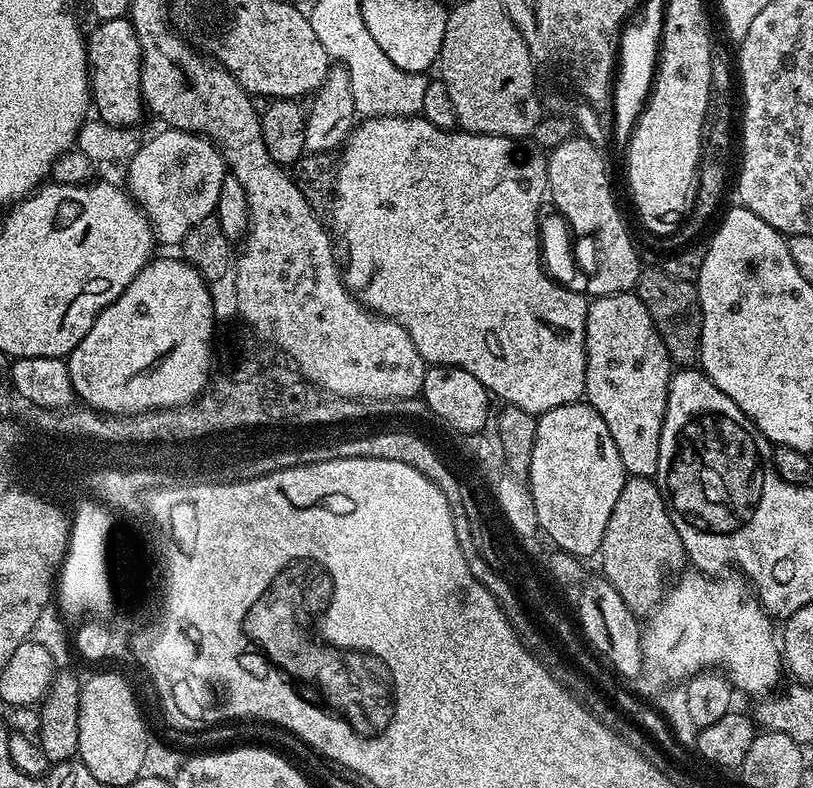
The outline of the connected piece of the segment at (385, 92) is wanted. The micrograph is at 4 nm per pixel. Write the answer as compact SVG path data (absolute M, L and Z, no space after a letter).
M352 48L356 56L352 56L350 74L350 90L354 94L354 106L361 117L374 116L418 116L422 113L422 101L426 95L429 77L422 72L396 72L398 66L392 68L394 62L382 54L379 48Z

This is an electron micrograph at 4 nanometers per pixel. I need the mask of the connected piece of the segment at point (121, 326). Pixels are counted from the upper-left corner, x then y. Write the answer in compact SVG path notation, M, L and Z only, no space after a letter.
M182 258L175 259L149 260L118 299L101 310L86 338L82 338L76 349L68 353L66 363L76 396L84 399L89 409L113 416L130 416L179 408L191 405L195 401L192 399L207 384L209 387L210 373L214 368L212 296L199 270Z

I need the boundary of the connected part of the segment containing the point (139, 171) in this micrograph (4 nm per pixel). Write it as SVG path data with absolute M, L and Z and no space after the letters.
M165 127L164 132L143 141L132 159L127 161L128 184L126 191L140 205L150 222L153 237L164 244L179 245L181 240L202 222L213 215L218 202L218 190L226 175L224 156L215 144L194 132L183 132Z

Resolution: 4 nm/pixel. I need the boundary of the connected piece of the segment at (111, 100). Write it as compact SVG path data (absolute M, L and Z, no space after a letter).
M128 18L102 20L95 26L97 28L86 36L91 107L95 115L110 126L131 128L139 125L140 115L145 115L146 105L142 94L142 54L138 34Z

